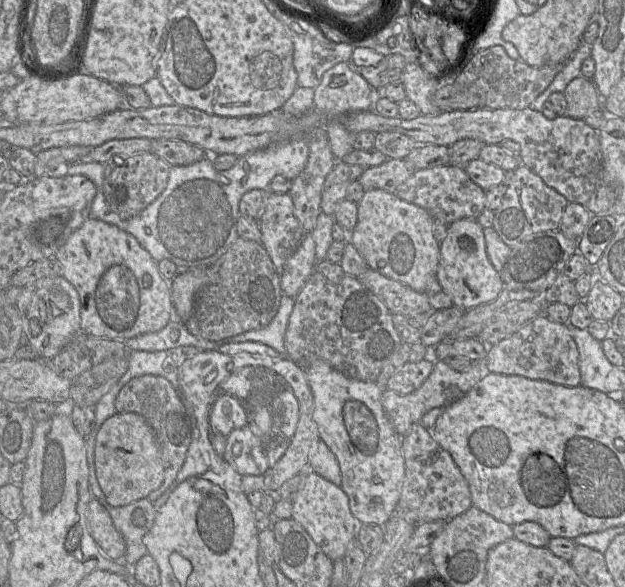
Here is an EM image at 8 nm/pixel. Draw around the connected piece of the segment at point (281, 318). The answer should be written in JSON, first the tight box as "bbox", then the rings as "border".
{"bbox":[223,295,293,355],"border":[[[283,295],[279,310],[272,322],[261,329],[254,329],[223,340],[232,340],[232,343],[245,341],[259,342],[275,349],[281,355],[285,353],[285,334],[288,320],[293,310],[292,297]]]}

